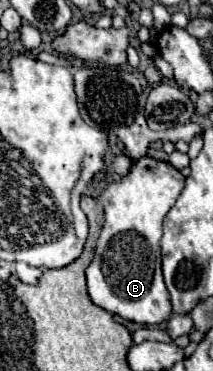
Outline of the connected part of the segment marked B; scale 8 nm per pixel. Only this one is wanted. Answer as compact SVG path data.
M143 157L133 163L129 175L111 183L99 201L105 209L105 225L97 241L97 251L87 267L87 289L95 305L139 325L161 325L173 309L161 273L161 233L163 219L175 205L185 177L169 163Z

